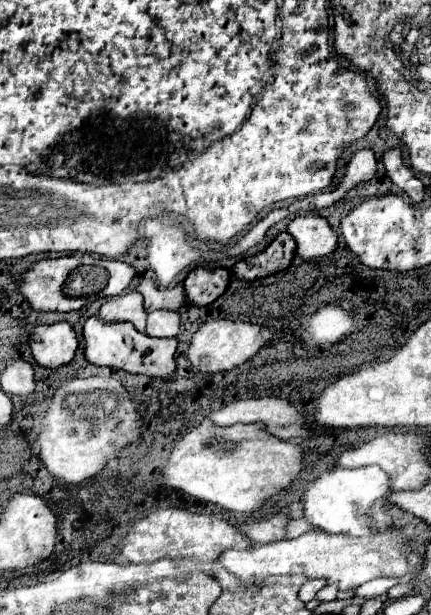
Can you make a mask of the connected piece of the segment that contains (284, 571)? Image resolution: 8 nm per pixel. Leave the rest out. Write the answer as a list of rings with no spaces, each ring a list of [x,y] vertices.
[[[324,531],[304,533],[296,539],[284,539],[268,545],[254,545],[248,551],[228,551],[220,557],[230,573],[238,579],[248,581],[256,577],[260,583],[270,575],[294,575],[304,573],[308,579],[326,579],[328,583],[338,583],[340,591],[356,589],[362,583],[376,577],[404,577],[408,573],[408,545],[400,541],[394,531],[374,533],[368,537],[348,537],[348,535],[330,535]]]

